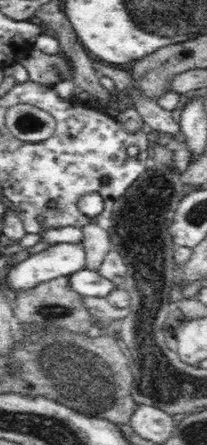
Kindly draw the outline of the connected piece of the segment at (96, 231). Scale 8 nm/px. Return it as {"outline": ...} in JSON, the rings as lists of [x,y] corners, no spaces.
{"outline":[[[96,223],[83,227],[82,231],[84,233],[82,245],[85,247],[85,253],[87,253],[86,267],[84,269],[98,272],[99,264],[113,250],[109,231],[98,227]]]}

